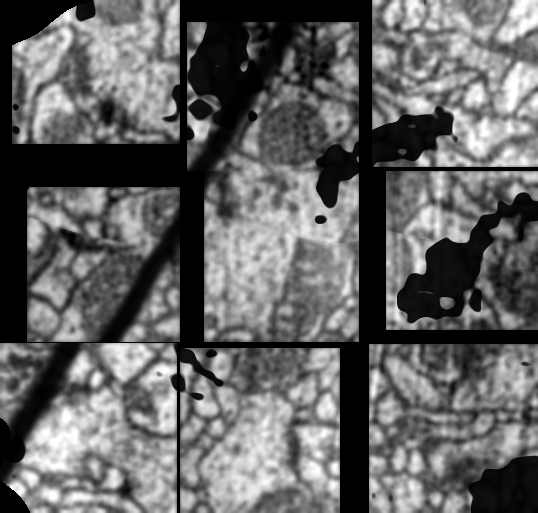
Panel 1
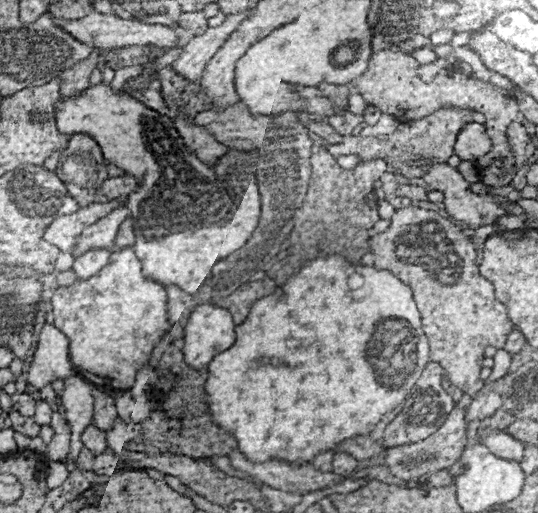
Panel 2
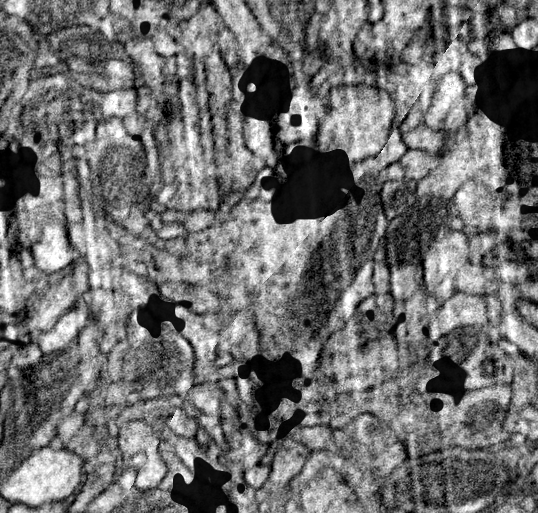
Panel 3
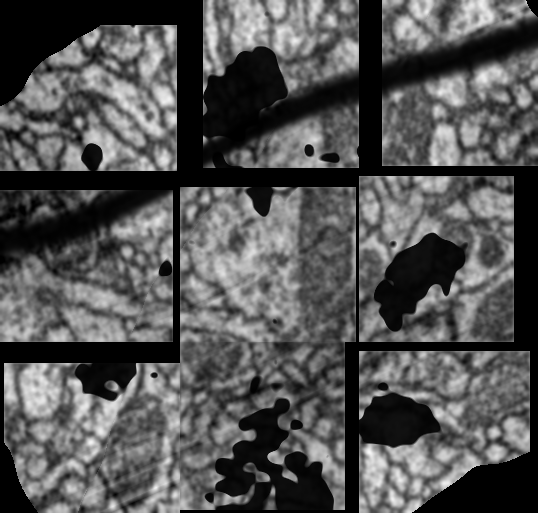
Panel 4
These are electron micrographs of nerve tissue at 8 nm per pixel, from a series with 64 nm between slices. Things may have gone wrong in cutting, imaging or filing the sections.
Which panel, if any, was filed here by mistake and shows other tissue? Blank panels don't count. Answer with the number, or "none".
2

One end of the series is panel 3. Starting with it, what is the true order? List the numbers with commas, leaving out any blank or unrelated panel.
3, 4, 1

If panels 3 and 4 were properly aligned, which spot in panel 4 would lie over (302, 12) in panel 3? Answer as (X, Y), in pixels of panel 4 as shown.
(210, 35)

